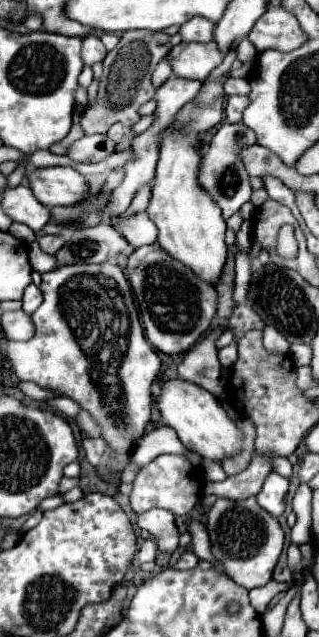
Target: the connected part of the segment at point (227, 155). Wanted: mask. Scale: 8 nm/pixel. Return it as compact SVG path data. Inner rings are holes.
M224 123L218 129L218 133L212 137L206 155L202 157L198 183L216 201L216 205L222 209L224 219L230 219L250 199L252 187L248 183L248 173L246 173L244 165L238 161L238 151L242 147L248 147L248 145L254 145L254 143L256 143L256 137L244 123L234 123L234 125Z

